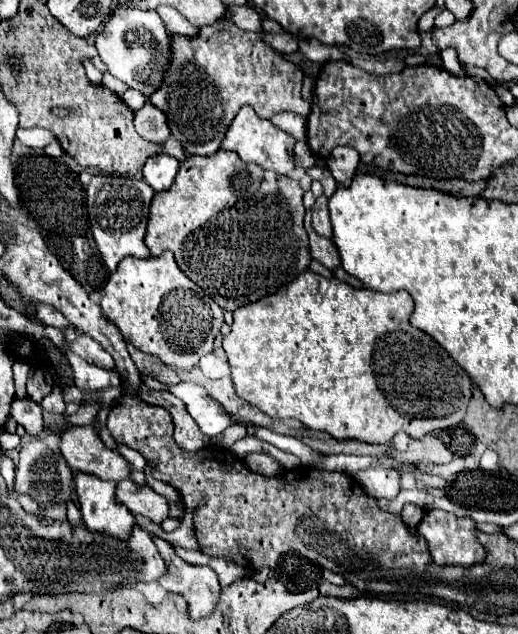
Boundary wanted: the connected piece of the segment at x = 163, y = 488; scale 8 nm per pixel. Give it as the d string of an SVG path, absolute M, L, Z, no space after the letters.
M146 460L146 466L145 466L145 476L146 476L146 482L151 489L153 489L156 493L164 496L169 501L176 502L180 508L185 509L185 506L183 505L179 492L171 485L167 483L163 483L161 481L153 479L151 475L151 465L149 461Z

